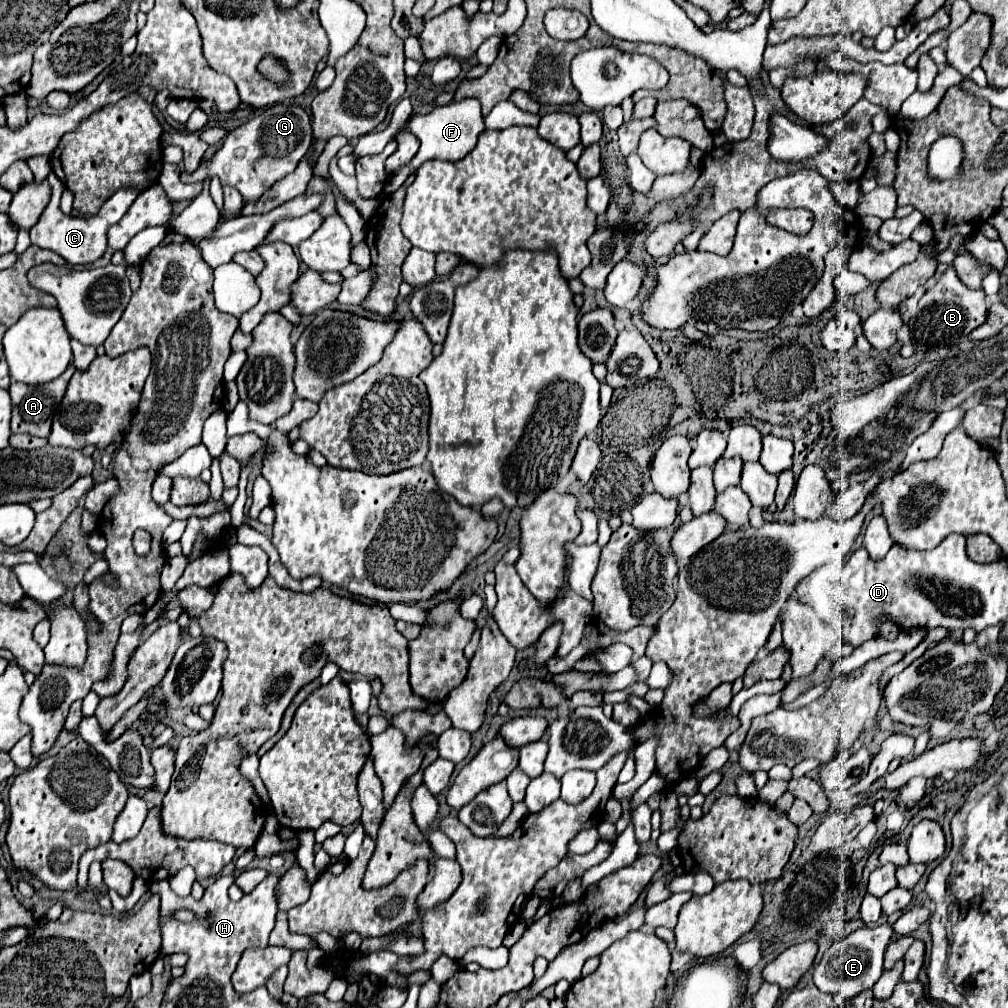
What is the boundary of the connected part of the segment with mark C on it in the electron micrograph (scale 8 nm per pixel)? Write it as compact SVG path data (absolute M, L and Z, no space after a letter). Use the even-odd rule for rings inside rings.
M50 172L48 182L52 186L52 200L46 206L46 210L42 212L42 216L36 222L36 226L30 228L30 240L38 248L58 252L70 264L90 264L90 262L98 260L106 250L106 232L108 232L108 228L112 224L116 224L126 214L126 210L136 200L136 196L140 196L140 192L146 190L146 188L132 188L132 186L120 188L112 198L108 198L102 204L98 214L84 218L84 216L66 216L66 214L62 214L62 210L60 210L60 194L64 190L64 184L60 180L56 180L54 172Z

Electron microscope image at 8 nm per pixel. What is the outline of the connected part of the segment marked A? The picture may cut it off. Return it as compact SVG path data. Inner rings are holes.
M70 362L68 370L52 382L38 386L12 382L8 388L12 398L12 432L26 432L38 438L46 438L50 434L56 408L60 406L74 372L76 368Z

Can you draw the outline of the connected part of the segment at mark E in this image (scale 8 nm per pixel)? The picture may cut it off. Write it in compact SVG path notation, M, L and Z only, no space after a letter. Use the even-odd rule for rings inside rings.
M880 924L876 928L858 928L856 932L852 932L850 936L846 936L840 942L834 942L830 952L824 954L824 958L828 958L828 966L830 966L830 974L832 974L832 990L820 990L820 992L828 992L834 994L834 980L840 984L838 992L844 1000L858 996L860 992L872 988L880 974L882 974L882 962L884 962L884 950L890 942L892 936L892 926L890 924Z

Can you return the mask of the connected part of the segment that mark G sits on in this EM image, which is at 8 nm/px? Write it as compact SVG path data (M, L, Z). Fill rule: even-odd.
M272 104L264 108L262 114L250 122L230 130L224 138L222 148L216 152L212 162L204 162L196 172L182 172L180 179L184 183L202 182L208 174L218 176L224 186L236 188L246 202L258 200L276 180L292 172L302 156L312 146L312 128L310 116L298 104Z

